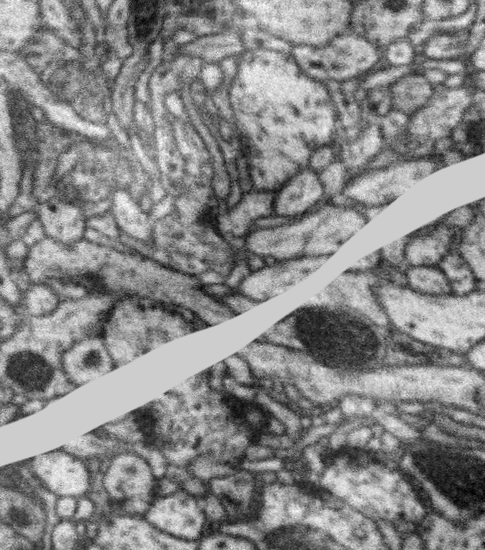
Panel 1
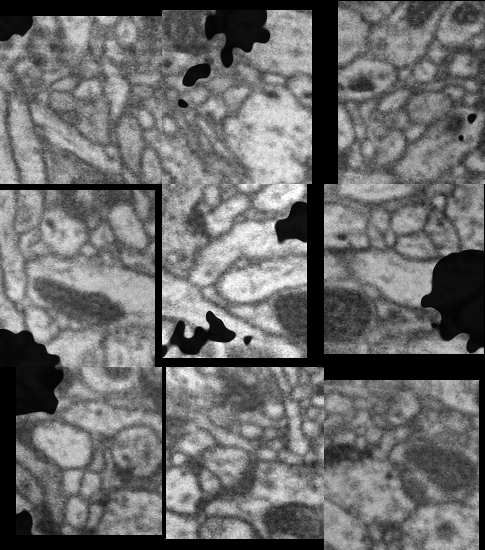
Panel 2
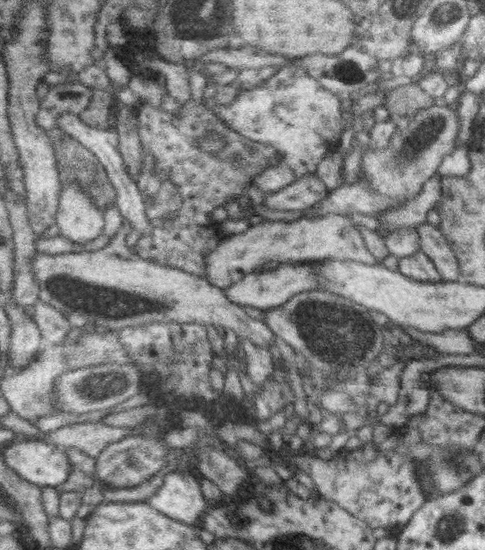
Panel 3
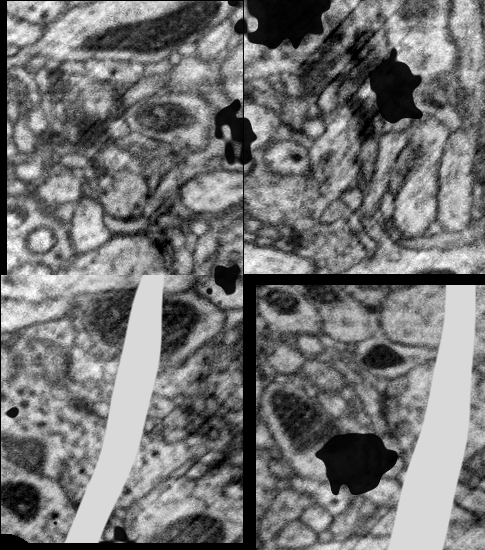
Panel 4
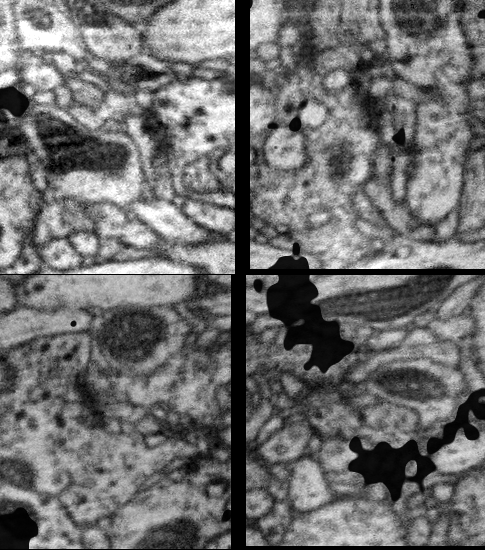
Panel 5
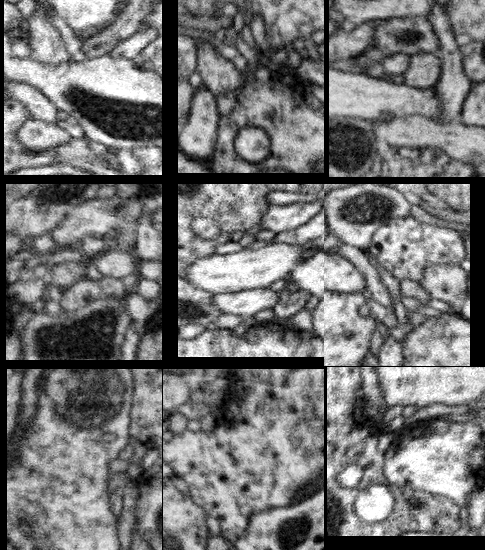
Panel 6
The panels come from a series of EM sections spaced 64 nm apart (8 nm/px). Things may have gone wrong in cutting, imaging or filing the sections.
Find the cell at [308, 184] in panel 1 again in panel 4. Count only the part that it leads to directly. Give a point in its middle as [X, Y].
[474, 501]

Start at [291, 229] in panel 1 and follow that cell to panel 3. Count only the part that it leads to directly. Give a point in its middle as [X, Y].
[271, 243]

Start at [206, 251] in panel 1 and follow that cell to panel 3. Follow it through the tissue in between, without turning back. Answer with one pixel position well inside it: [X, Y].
[207, 180]

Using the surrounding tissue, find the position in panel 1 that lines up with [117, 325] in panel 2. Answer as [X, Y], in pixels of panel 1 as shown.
[114, 300]

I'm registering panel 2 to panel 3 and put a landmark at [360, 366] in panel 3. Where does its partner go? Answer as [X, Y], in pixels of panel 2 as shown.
[359, 342]

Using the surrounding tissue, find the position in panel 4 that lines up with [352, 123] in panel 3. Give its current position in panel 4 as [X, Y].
[370, 408]

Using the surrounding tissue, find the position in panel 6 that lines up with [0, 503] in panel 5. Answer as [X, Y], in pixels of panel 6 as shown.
[309, 518]

